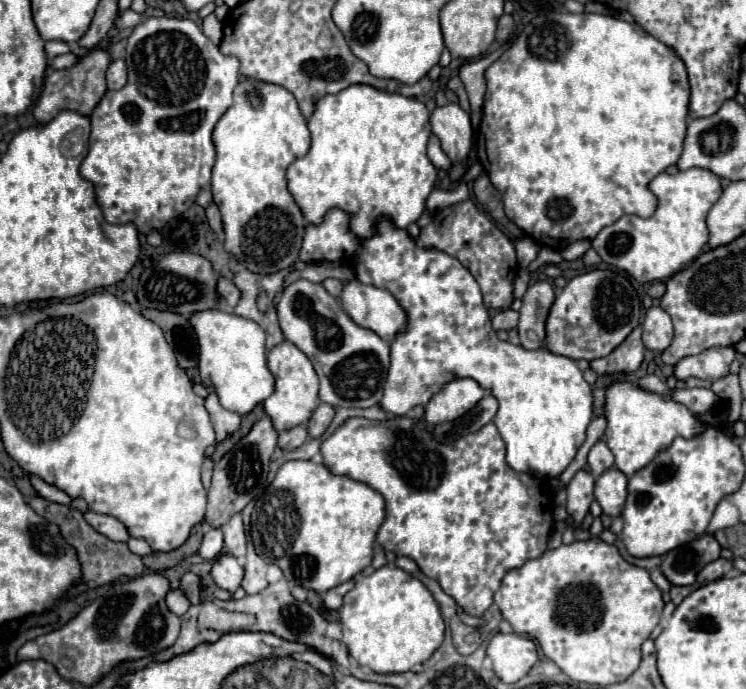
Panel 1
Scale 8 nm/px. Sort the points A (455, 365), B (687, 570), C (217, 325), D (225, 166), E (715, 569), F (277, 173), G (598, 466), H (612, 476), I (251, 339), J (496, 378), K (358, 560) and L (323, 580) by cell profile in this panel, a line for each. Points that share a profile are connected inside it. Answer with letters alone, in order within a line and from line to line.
A J
B
C I
D F
E
G
H
K L

